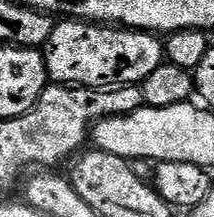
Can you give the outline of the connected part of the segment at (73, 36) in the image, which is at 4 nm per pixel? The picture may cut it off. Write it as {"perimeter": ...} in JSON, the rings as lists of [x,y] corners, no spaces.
{"perimeter":[[[64,18],[57,22],[54,34],[50,34],[42,51],[49,81],[73,88],[125,88],[128,84],[140,86],[166,60],[165,41],[155,32],[139,32],[136,28],[75,18]]]}

